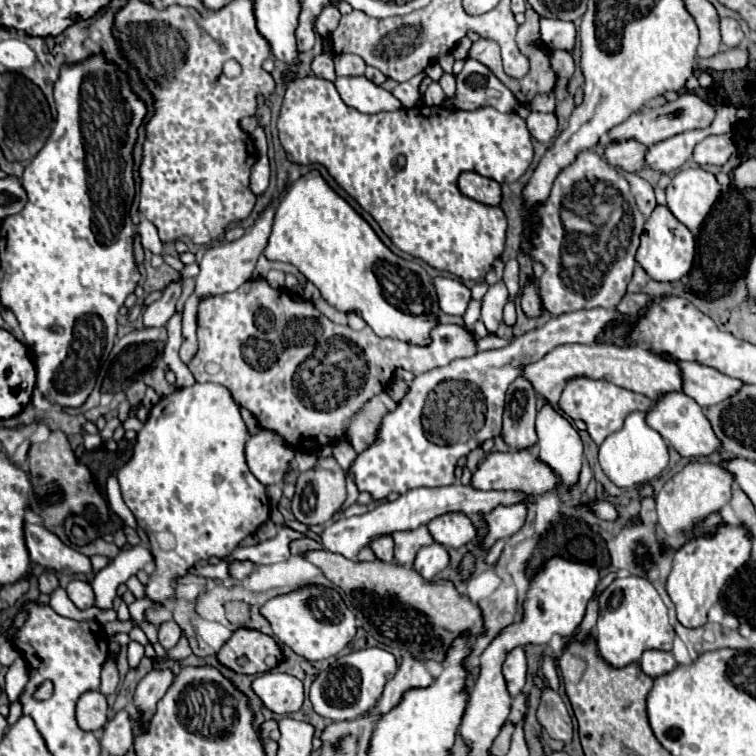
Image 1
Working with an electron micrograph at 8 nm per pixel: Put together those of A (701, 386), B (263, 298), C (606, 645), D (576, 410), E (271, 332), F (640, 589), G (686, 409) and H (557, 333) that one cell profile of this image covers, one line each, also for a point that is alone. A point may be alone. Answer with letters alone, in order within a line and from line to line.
A
B E
C F
D
G
H

